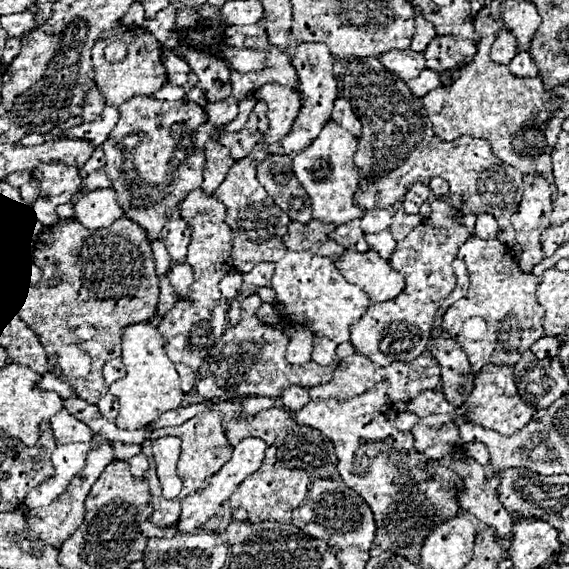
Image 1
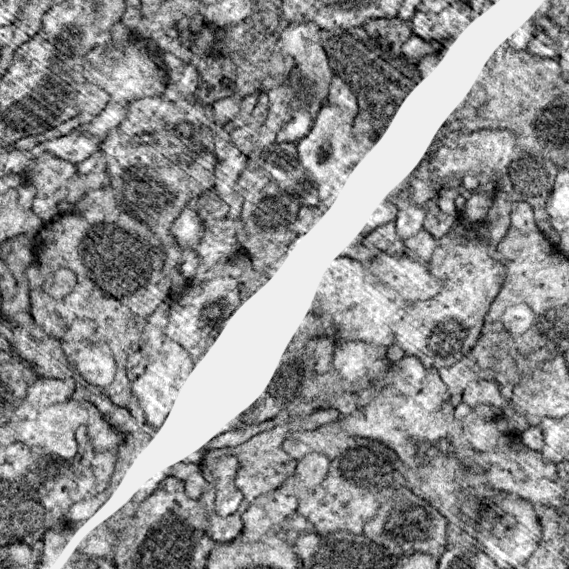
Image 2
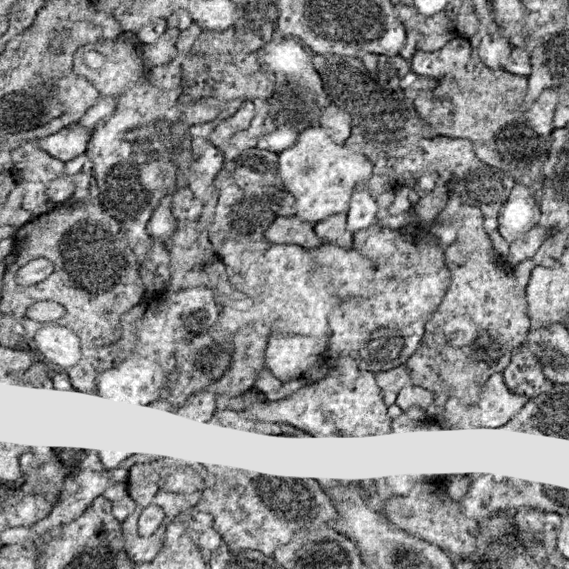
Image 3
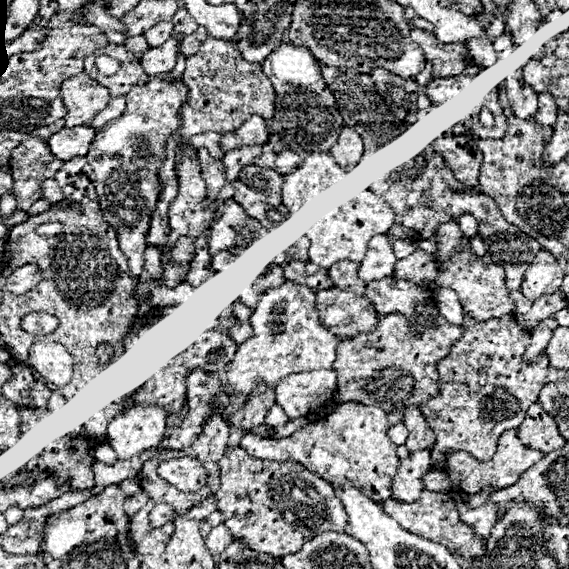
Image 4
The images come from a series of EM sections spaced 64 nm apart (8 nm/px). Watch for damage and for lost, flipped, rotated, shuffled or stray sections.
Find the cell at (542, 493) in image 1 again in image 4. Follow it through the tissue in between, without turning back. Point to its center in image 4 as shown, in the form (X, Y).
(557, 539)

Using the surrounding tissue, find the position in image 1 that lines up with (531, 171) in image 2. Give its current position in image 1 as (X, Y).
(500, 183)

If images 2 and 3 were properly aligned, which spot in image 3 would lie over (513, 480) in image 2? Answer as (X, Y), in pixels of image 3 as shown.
(435, 531)

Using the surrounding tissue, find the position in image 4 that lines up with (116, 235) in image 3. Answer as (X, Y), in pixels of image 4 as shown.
(113, 242)

